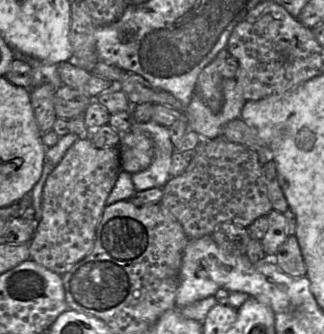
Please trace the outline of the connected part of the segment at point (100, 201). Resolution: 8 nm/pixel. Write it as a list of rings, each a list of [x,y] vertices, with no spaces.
[[[87,138],[78,139],[49,174],[42,192],[42,219],[29,242],[30,259],[44,268],[63,275],[84,259],[92,250],[96,230],[101,221],[106,200],[121,172],[118,147],[97,148]]]

